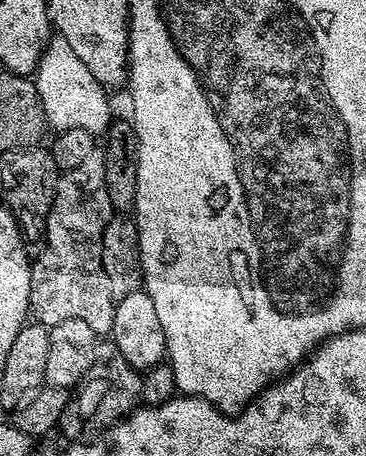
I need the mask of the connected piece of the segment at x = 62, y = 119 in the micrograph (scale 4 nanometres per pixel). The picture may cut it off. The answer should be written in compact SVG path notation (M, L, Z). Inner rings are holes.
M59 35L50 36L47 47L37 64L35 84L39 99L43 103L45 124L50 130L62 133L78 129L94 135L101 135L111 124L109 117L109 97L106 86L100 85L87 71L87 63L75 55L71 43Z

